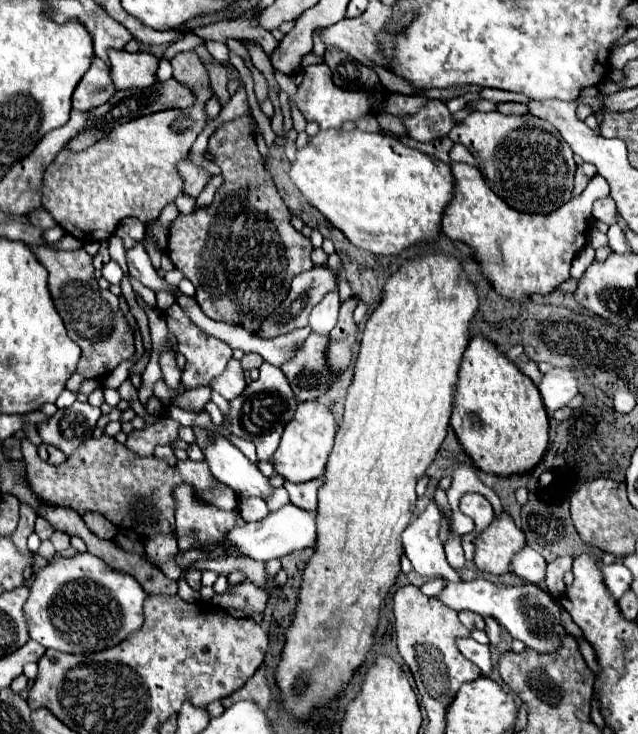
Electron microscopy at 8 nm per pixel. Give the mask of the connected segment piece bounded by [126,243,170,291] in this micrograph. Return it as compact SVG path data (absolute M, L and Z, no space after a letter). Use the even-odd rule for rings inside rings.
M134 243L130 249L126 249L126 263L130 275L140 283L144 283L146 287L150 287L152 291L162 291L162 289L170 291L170 285L162 277L158 277L156 269L152 267L150 257L142 243Z

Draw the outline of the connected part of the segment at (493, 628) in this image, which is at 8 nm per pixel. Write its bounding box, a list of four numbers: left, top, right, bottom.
[484,617,502,645]

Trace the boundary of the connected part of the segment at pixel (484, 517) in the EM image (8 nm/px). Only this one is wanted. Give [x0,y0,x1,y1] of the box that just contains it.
[460,493,494,531]

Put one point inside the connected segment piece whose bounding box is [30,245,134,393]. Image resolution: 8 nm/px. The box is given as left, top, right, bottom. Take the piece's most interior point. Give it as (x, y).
(91, 314)

